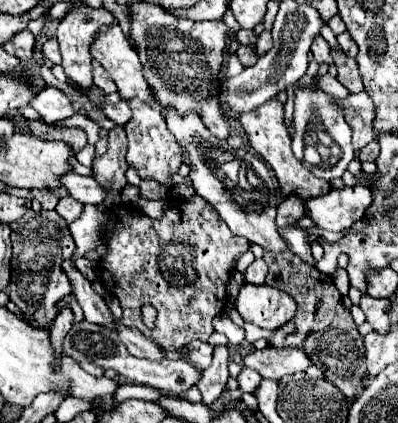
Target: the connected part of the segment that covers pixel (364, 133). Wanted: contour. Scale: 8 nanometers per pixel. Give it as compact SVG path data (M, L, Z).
M363 91L363 93L351 95L349 99L341 101L341 105L345 107L345 119L349 119L351 129L353 129L355 151L359 151L367 143L375 141L377 139L377 129L373 127L373 121L375 121L373 99L369 99L369 95Z

